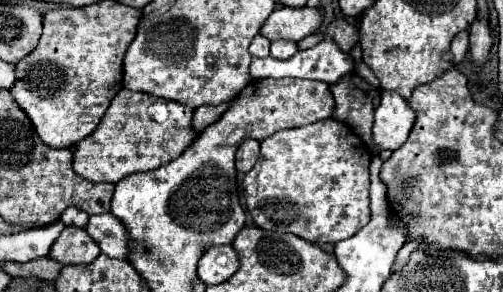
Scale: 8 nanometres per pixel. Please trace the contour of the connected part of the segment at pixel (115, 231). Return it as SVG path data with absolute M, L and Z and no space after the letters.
M103 213L103 215L93 215L85 227L85 231L97 241L101 251L113 259L127 261L131 247L129 247L129 233L125 225L113 215L113 213Z

